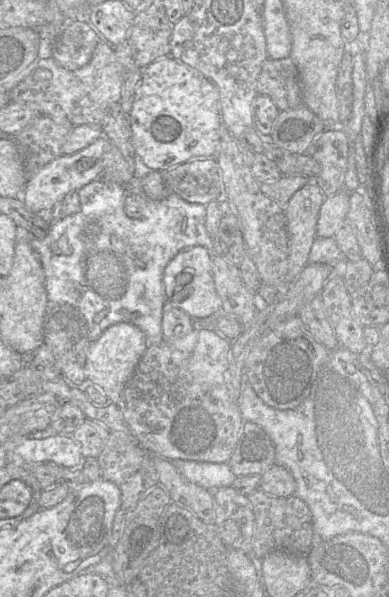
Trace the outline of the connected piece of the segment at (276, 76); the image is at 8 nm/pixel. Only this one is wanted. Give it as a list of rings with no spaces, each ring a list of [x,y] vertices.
[[[289,56],[267,58],[257,78],[257,92],[269,96],[280,111],[302,106],[299,72],[294,61]]]

